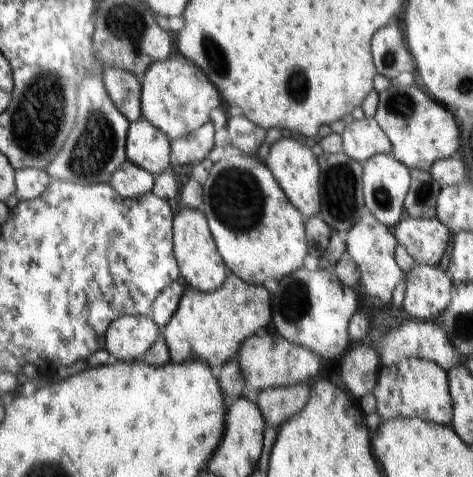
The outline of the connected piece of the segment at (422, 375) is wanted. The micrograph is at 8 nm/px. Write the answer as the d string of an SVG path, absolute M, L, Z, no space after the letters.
M404 358L398 364L382 367L374 387L376 413L381 422L400 416L416 417L442 426L451 426L453 404L448 388L447 372L435 362L423 358Z

